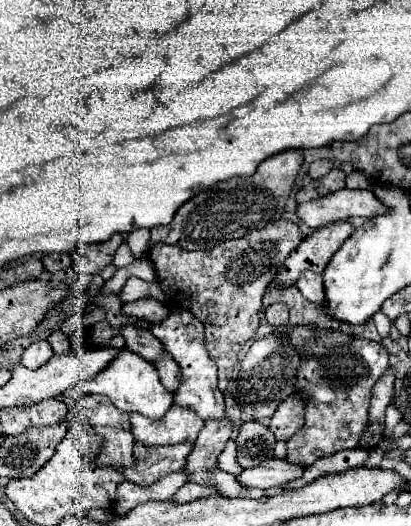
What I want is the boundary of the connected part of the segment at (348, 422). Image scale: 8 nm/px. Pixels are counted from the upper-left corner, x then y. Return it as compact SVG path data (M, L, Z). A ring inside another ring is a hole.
M303 326L293 328L291 344L301 354L295 388L307 398L307 408L305 426L287 442L287 460L311 466L321 456L357 446L367 428L371 388L389 368L389 352L379 342L359 340L341 332L313 334Z

